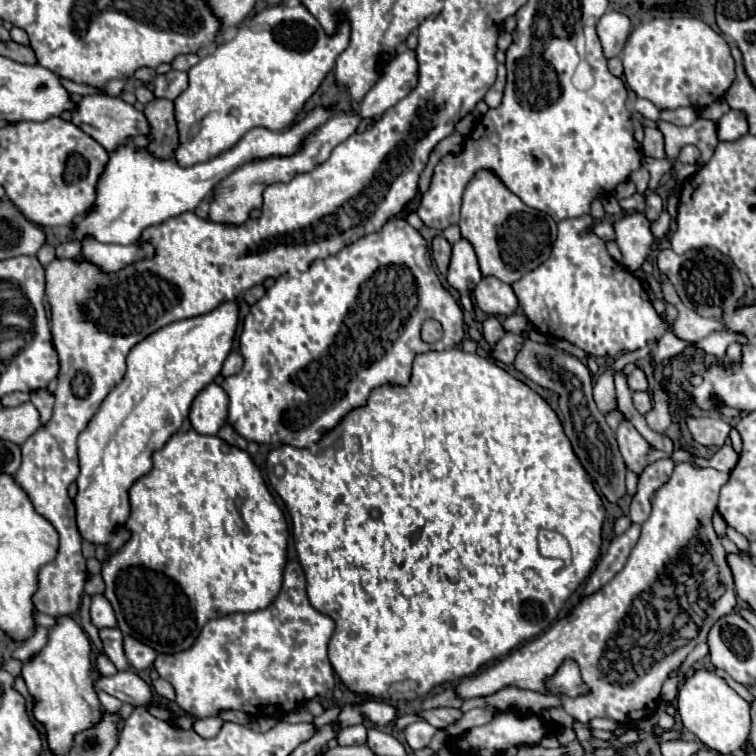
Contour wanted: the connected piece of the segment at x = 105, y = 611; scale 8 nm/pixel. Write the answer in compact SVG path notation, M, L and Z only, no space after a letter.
M103 594L91 596L91 620L97 628L115 626L115 614L113 614L107 598L103 598Z

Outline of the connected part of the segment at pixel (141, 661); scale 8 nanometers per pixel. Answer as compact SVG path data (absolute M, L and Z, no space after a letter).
M125 638L123 640L123 648L125 648L125 656L127 662L135 668L135 670L145 670L153 664L155 660L155 650L151 650L149 646L143 646L139 640L135 638Z

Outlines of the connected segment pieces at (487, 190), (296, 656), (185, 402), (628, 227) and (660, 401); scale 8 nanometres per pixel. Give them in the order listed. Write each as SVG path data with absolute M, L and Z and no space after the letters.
M477 170L467 184L459 228L461 236L475 248L483 276L495 276L505 284L517 282L523 274L547 260L557 236L557 224L553 218L529 208L491 170Z
M289 562L285 566L285 574L283 574L283 588L277 596L277 600L267 606L265 610L257 610L257 612L251 612L251 614L231 614L231 616L225 616L225 618L217 618L217 620L211 620L205 624L205 628L201 630L195 646L191 646L191 650L185 650L183 654L173 654L173 656L167 656L167 654L161 654L157 656L155 660L155 670L161 678L169 680L177 692L177 700L175 704L187 712L187 714L193 714L197 718L207 718L207 716L215 716L219 710L241 710L245 714L251 714L251 716L273 716L273 718L281 718L285 716L287 712L291 712L293 708L299 708L303 706L307 700L323 694L323 692L329 692L333 690L335 686L335 674L333 674L333 668L331 668L331 662L327 658L327 642L333 634L333 620L327 618L325 614L319 614L309 602L307 602L307 594L305 594L305 578L303 578L303 570L299 566L299 562Z
M233 300L221 302L215 310L187 318L177 320L173 324L167 324L165 328L157 330L155 334L147 336L139 346L135 346L127 356L127 372L123 380L107 394L95 416L91 418L89 426L79 434L79 478L77 486L79 492L75 496L75 508L77 508L77 526L85 540L93 544L105 544L117 550L127 540L127 532L113 532L117 524L123 524L129 518L131 502L129 502L129 488L143 478L151 470L151 454L179 430L183 420L189 414L189 406L199 390L203 390L207 384L215 380L219 374L227 354L233 346L233 336L239 322L239 306Z
M625 214L621 220L613 222L615 242L623 254L623 266L629 272L641 268L649 254L649 246L653 242L653 234L649 230L649 220L643 214Z
M655 390L653 400L655 400L655 406L651 412L645 414L645 420L651 430L657 430L663 434L671 426L671 408L669 408L665 390Z

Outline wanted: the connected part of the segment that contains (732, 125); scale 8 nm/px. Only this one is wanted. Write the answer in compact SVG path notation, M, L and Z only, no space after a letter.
M729 110L721 120L717 120L717 138L719 142L735 142L741 136L745 136L749 130L747 118L743 118L743 112Z

